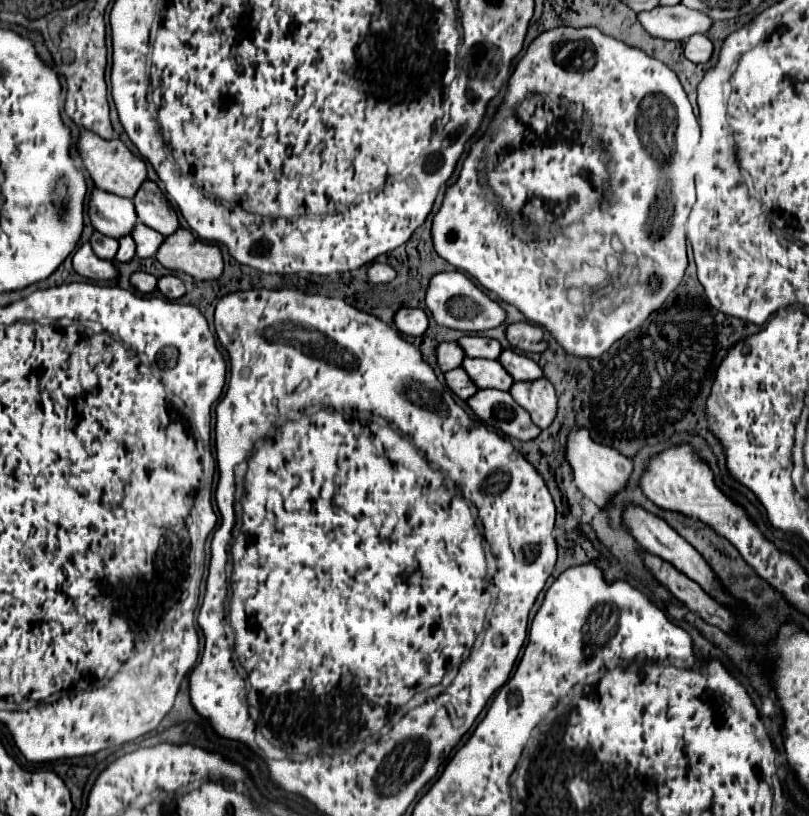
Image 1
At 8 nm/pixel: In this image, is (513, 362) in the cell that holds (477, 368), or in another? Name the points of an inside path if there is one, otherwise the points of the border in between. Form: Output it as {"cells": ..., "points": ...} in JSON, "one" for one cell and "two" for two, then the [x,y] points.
{"cells":"two","points":[[498,360],[499,363],[503,365],[503,367],[511,374],[511,377],[513,377],[513,379],[515,379],[516,382]]}

